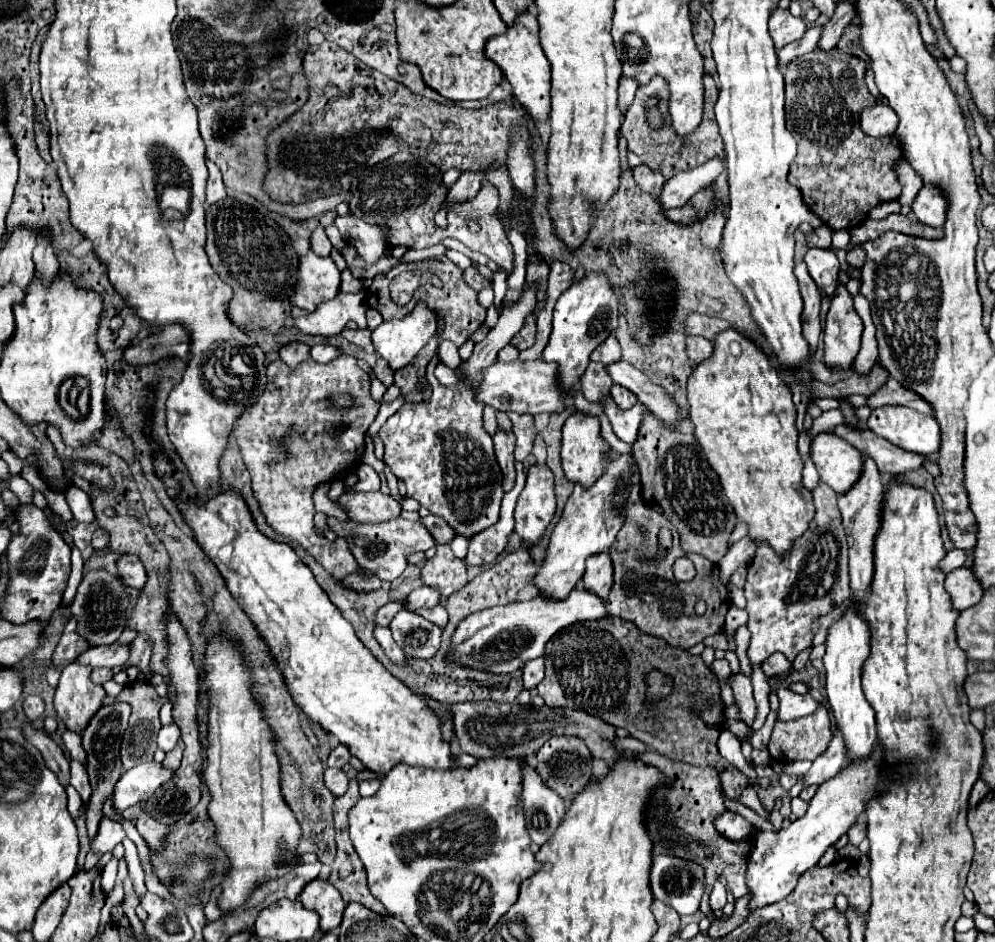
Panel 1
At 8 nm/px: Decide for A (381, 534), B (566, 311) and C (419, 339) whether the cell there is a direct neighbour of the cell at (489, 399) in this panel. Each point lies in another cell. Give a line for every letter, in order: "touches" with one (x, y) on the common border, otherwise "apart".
A: apart
B: touches (556, 375)
C: apart

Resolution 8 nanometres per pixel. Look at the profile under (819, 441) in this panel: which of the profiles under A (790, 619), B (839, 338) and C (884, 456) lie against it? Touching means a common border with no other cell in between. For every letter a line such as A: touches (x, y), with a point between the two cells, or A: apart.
A: touches (829, 487)
B: apart
C: touches (847, 441)

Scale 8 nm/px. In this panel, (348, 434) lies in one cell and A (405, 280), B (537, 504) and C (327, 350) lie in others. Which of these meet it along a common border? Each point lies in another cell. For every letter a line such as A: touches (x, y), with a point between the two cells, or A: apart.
A: apart
B: apart
C: touches (326, 363)

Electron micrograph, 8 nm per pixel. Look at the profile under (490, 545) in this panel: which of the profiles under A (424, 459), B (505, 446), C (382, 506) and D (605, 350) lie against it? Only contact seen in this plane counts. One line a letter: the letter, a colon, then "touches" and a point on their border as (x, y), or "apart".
A: touches (495, 522)
B: touches (515, 477)
C: apart
D: apart

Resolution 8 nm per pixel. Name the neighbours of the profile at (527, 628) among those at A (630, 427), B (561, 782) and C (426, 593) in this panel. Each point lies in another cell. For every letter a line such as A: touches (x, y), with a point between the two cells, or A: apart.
A: apart
B: apart
C: apart

